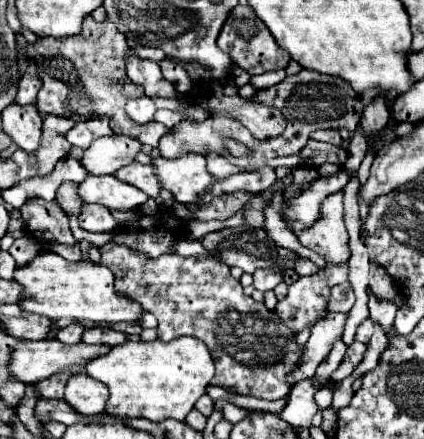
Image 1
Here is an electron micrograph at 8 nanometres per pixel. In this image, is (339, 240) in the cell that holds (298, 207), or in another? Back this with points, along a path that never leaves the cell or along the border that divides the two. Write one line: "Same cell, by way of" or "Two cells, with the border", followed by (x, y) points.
Two cells, with the border (289, 222), (299, 221), (303, 222), (305, 226), (312, 226), (312, 223), (315, 223), (317, 218), (319, 218), (323, 200), (335, 192), (344, 191)

